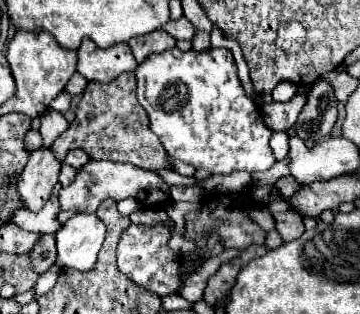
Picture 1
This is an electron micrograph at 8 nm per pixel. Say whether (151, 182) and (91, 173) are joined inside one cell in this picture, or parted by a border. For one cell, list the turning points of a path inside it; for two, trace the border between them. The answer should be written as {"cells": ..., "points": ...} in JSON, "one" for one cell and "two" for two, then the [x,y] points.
{"cells":"one","points":[[124,187]]}

